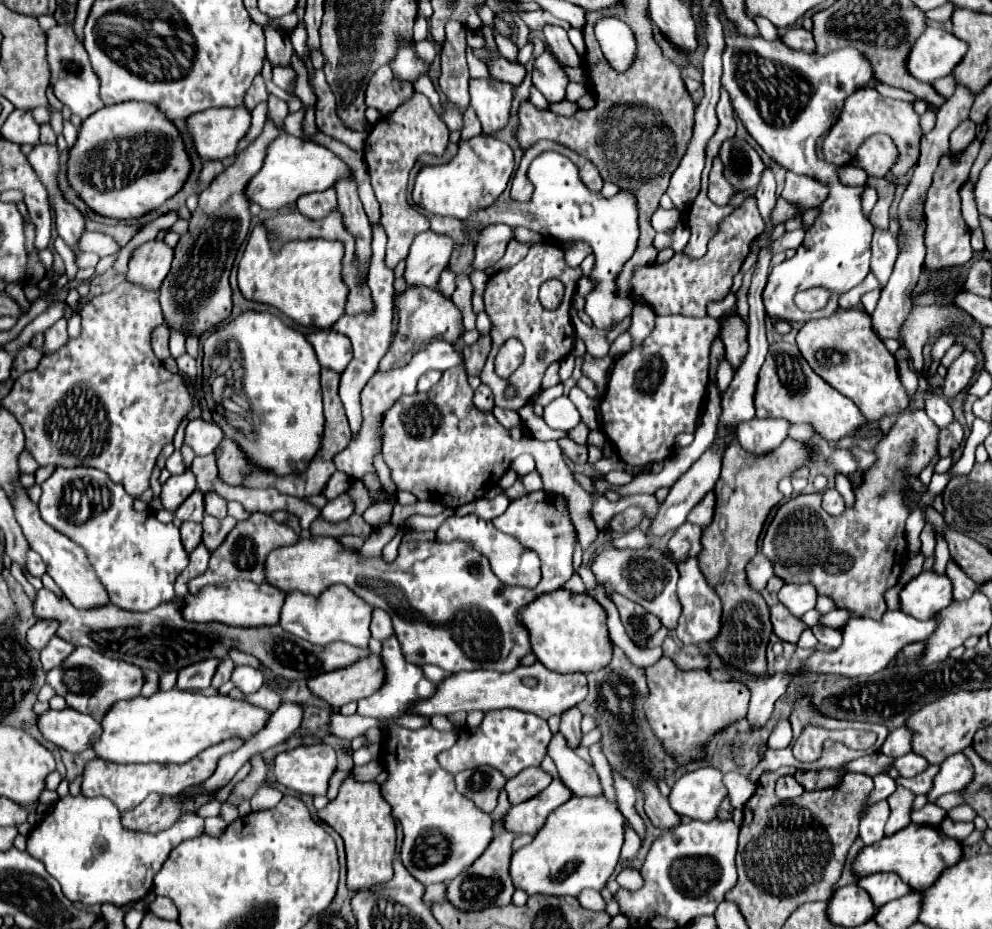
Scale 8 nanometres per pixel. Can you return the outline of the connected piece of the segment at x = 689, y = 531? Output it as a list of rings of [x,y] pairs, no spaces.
[[[684,522],[670,538],[668,548],[674,560],[686,560],[688,556],[700,554],[700,526]]]

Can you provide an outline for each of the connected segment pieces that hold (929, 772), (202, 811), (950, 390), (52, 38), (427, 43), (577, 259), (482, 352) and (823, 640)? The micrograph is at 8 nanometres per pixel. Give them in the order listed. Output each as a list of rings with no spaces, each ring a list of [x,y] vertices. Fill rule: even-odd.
[[[928,766],[920,776],[914,776],[912,780],[908,780],[908,778],[898,778],[896,782],[898,782],[900,786],[906,786],[908,790],[912,790],[914,794],[926,794],[926,792],[930,792],[932,780],[934,780],[934,776],[936,776],[938,770],[940,770],[938,766]]]
[[[210,800],[210,802],[206,802],[206,804],[202,804],[198,810],[196,810],[196,814],[198,816],[202,816],[202,818],[208,818],[208,816],[218,816],[220,814],[220,802],[216,802],[216,800]]]
[[[962,352],[954,362],[952,366],[948,368],[946,372],[945,383],[943,391],[947,399],[952,400],[958,393],[963,391],[965,387],[970,384],[970,378],[972,378],[972,372],[974,372],[974,366],[976,366],[976,356],[972,352]]]
[[[74,20],[56,24],[54,28],[46,30],[46,60],[50,66],[50,86],[54,90],[54,96],[64,106],[68,106],[72,114],[86,120],[92,112],[96,112],[104,106],[100,100],[100,80],[90,66],[84,44],[80,42],[80,38],[74,32]]]
[[[422,40],[422,42],[418,42],[416,44],[416,50],[418,50],[418,54],[420,54],[420,58],[424,58],[426,62],[432,62],[436,56],[438,56],[438,46],[436,46],[436,42],[434,40]]]
[[[570,240],[568,244],[570,244],[570,246],[564,248],[564,252],[566,252],[566,262],[568,262],[570,266],[574,266],[574,268],[580,266],[582,260],[584,260],[588,254],[592,254],[592,248],[590,248],[586,242]]]
[[[482,335],[470,346],[464,346],[465,369],[468,376],[479,376],[491,350],[491,337]]]
[[[814,626],[812,628],[814,636],[818,638],[818,642],[826,648],[826,650],[834,650],[842,644],[842,636],[838,628],[824,628],[824,626]]]

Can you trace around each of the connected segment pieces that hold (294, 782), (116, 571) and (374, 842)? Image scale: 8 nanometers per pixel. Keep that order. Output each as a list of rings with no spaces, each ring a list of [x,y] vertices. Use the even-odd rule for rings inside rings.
[[[316,744],[308,748],[300,746],[280,752],[274,758],[274,776],[290,790],[310,796],[324,796],[336,766],[336,750],[330,744]]]
[[[56,468],[54,474],[42,484],[42,498],[38,506],[46,524],[84,548],[98,580],[110,596],[110,602],[124,610],[148,612],[174,598],[174,580],[188,566],[188,554],[184,552],[180,532],[174,524],[162,524],[150,510],[136,512],[132,504],[134,498],[124,490],[124,486],[112,482],[96,468]],[[74,480],[102,484],[98,488],[108,490],[104,508],[98,506],[98,514],[78,522],[66,520],[60,508],[64,488]]]
[[[354,776],[346,778],[338,796],[318,812],[318,818],[332,826],[344,840],[348,878],[346,888],[350,892],[372,890],[378,884],[388,882],[394,876],[392,862],[396,856],[396,826],[392,810],[380,796],[380,786],[376,782],[356,782]]]

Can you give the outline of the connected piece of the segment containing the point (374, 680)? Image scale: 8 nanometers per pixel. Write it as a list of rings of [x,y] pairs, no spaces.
[[[376,654],[350,666],[324,672],[308,680],[310,690],[332,706],[344,706],[352,700],[372,696],[386,682],[386,670]]]

